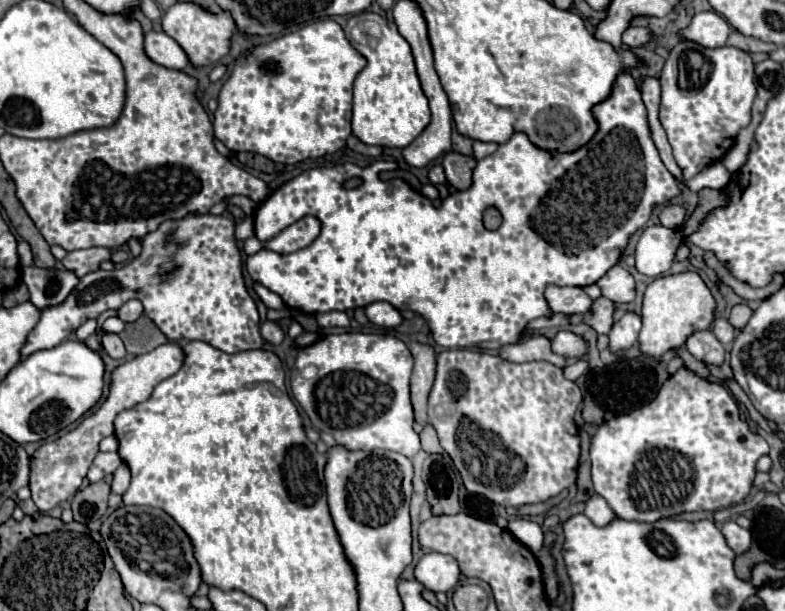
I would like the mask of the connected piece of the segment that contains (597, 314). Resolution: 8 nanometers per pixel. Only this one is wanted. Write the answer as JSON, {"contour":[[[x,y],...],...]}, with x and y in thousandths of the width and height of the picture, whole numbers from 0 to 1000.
{"contour":[[[764,486],[764,489],[757,493],[757,502],[754,502],[752,512],[729,516],[726,532],[736,532],[736,529],[746,525],[746,529],[754,532],[762,545],[775,545],[775,542],[780,538],[780,532],[782,532],[780,512],[782,512],[782,496],[772,496],[772,489]]]}

